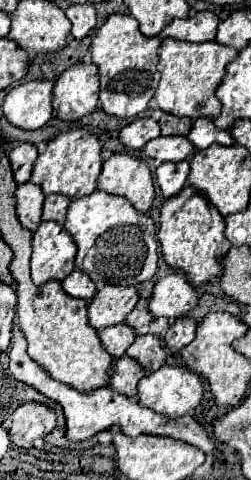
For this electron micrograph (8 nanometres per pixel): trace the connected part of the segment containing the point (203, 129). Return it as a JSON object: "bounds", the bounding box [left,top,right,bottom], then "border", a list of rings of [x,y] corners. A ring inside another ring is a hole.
{"bounds":[188,118,220,150],"border":[[[198,118],[192,124],[192,130],[188,134],[188,140],[196,146],[196,150],[204,150],[212,144],[216,144],[220,138],[220,130],[214,126],[212,118]]]}

